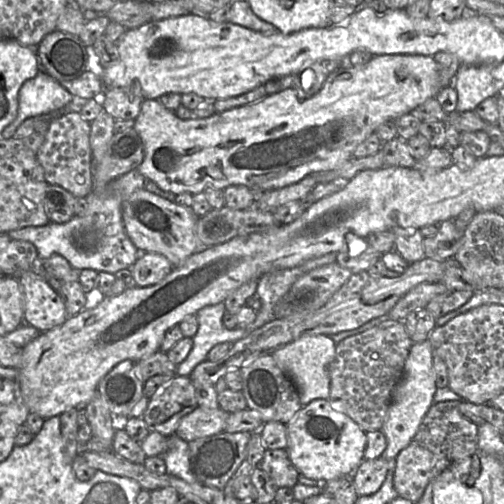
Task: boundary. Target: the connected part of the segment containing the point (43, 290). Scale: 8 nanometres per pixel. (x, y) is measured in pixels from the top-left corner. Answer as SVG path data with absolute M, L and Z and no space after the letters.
M31 270L18 278L24 296L23 324L46 332L62 325L68 315L60 294Z

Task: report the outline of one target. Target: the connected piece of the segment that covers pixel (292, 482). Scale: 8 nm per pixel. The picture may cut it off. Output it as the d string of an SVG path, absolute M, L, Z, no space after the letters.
M266 449L258 467L268 474L278 488L293 488L298 483L299 472L291 462L287 449Z

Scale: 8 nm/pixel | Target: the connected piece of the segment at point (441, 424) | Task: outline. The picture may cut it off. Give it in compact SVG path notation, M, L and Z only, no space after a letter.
M434 402L424 416L413 441L450 461L459 461L473 455L478 450L478 425L462 415L460 403Z

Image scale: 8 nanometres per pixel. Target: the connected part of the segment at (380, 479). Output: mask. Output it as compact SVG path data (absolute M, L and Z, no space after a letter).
M384 457L364 459L354 472L354 484L358 496L376 493L383 485L389 470Z

